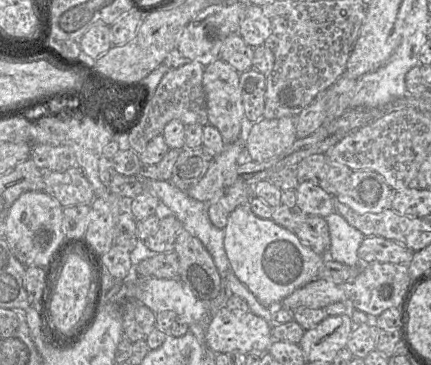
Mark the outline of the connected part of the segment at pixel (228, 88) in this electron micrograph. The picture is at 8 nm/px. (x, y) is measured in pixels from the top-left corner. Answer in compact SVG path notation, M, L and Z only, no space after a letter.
M218 59L205 66L203 73L203 89L206 99L208 122L221 133L223 140L229 144L241 142L245 149L245 141L249 131L249 124L244 114L239 86L240 73L230 64Z

